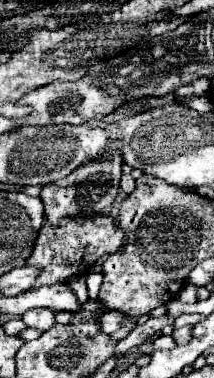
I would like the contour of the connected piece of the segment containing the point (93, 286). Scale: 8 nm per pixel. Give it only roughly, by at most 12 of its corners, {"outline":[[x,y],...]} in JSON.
{"outline":[[91,272],[87,276],[89,298],[97,298],[103,274]]}

